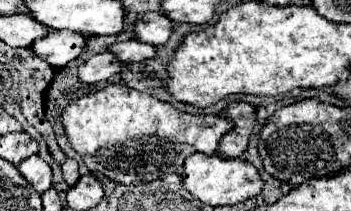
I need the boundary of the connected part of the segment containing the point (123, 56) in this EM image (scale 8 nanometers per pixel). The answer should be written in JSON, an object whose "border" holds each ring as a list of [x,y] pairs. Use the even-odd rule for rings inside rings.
{"border":[[[125,40],[125,42],[115,42],[107,48],[111,54],[115,54],[115,58],[123,64],[131,64],[131,62],[143,62],[155,56],[155,46],[151,44],[143,44],[139,40]]]}

